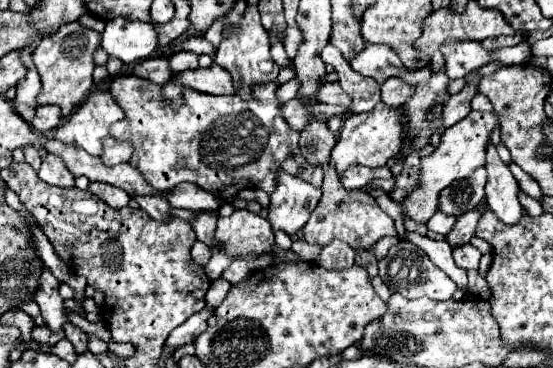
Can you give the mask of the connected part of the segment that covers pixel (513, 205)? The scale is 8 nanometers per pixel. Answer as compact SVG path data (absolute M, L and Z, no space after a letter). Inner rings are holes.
M491 141L487 143L485 169L487 169L485 203L489 205L491 211L495 211L495 215L503 223L513 225L515 221L519 221L519 217L525 215L525 209L519 205L519 199L517 199L519 185L513 173L509 171L509 167L499 159L495 145Z

